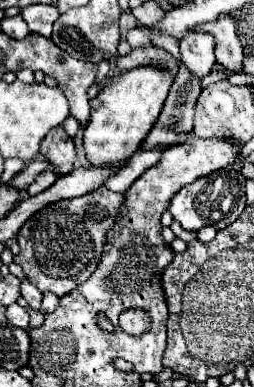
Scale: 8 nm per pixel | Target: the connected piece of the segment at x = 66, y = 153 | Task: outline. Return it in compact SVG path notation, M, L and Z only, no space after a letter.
M62 125L54 127L44 137L40 153L54 165L56 173L60 173L60 175L66 175L66 173L70 173L70 169L74 169L74 157L76 157L74 141L72 141L72 137L66 135Z

